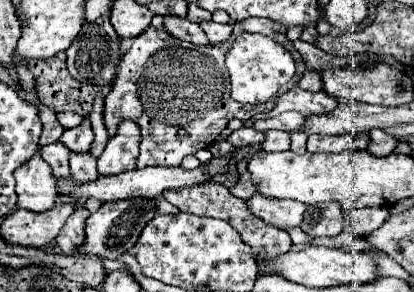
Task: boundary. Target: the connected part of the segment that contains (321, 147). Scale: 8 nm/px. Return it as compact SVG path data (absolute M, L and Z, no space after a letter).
M367 132L359 134L341 134L341 136L309 136L309 152L343 152L343 150L365 150L369 142Z

